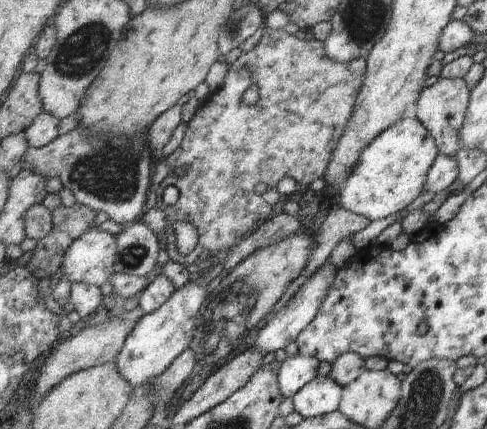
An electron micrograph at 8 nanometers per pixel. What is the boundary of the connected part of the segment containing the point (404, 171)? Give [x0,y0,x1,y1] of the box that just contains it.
[337,119,437,221]

